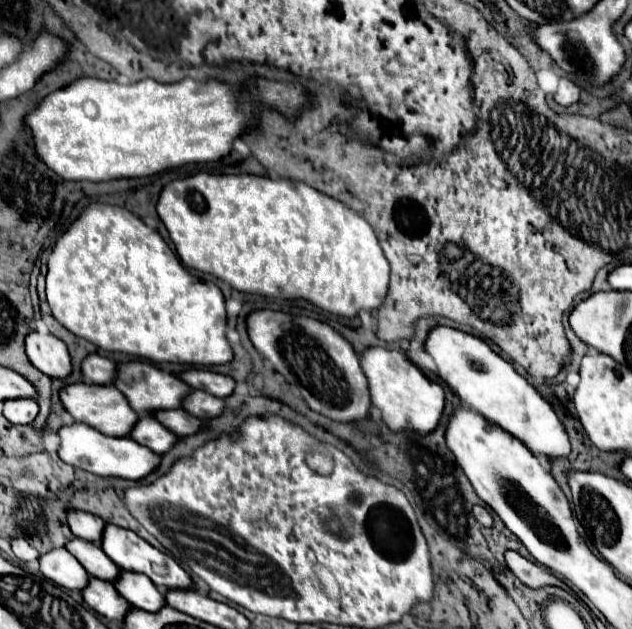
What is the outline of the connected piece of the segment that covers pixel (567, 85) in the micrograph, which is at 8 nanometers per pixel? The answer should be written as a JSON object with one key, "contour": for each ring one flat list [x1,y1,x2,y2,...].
{"contour":[[562,77,558,91,554,93,554,101,562,107,570,107,572,103,576,103,580,99,580,89,578,85,570,79,570,77]]}

